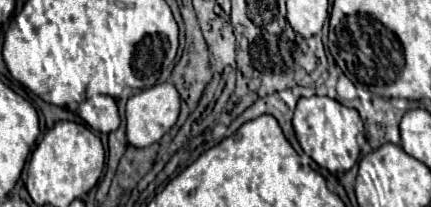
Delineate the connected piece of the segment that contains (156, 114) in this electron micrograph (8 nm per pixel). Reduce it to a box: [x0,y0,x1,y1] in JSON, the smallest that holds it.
[126,83,180,147]

